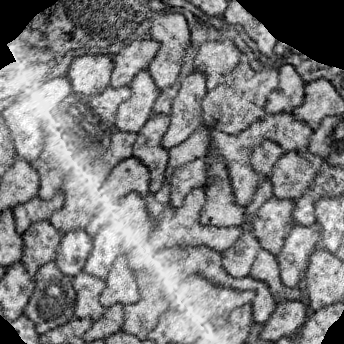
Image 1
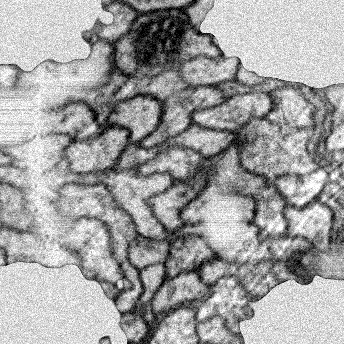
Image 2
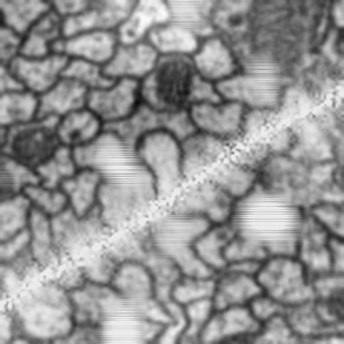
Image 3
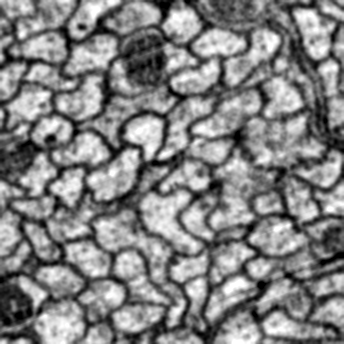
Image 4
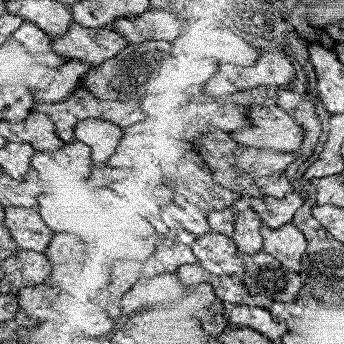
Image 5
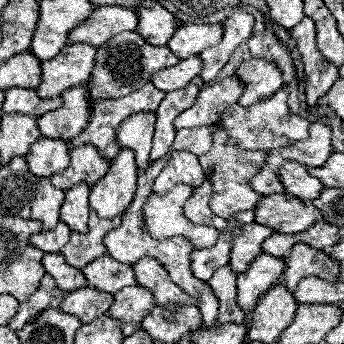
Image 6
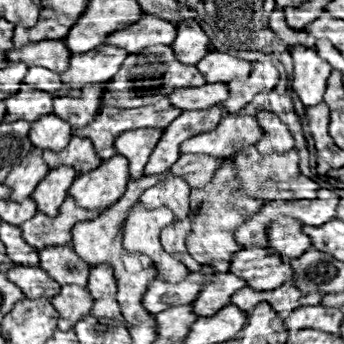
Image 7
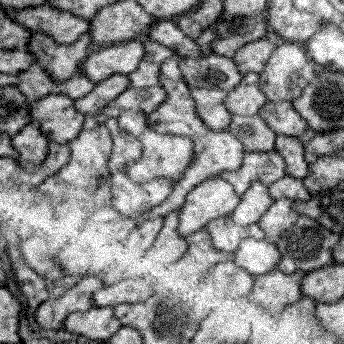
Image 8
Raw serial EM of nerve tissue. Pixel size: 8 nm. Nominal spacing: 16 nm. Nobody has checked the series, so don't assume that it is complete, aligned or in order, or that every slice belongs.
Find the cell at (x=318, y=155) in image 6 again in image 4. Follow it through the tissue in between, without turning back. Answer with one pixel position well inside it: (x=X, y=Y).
(x=324, y=174)

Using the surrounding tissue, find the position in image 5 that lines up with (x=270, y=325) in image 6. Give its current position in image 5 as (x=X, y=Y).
(x=136, y=341)

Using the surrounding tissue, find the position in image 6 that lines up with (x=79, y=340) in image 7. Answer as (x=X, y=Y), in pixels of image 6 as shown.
(x=150, y=335)

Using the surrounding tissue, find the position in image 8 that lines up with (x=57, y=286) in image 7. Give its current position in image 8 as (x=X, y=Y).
(x=261, y=114)

